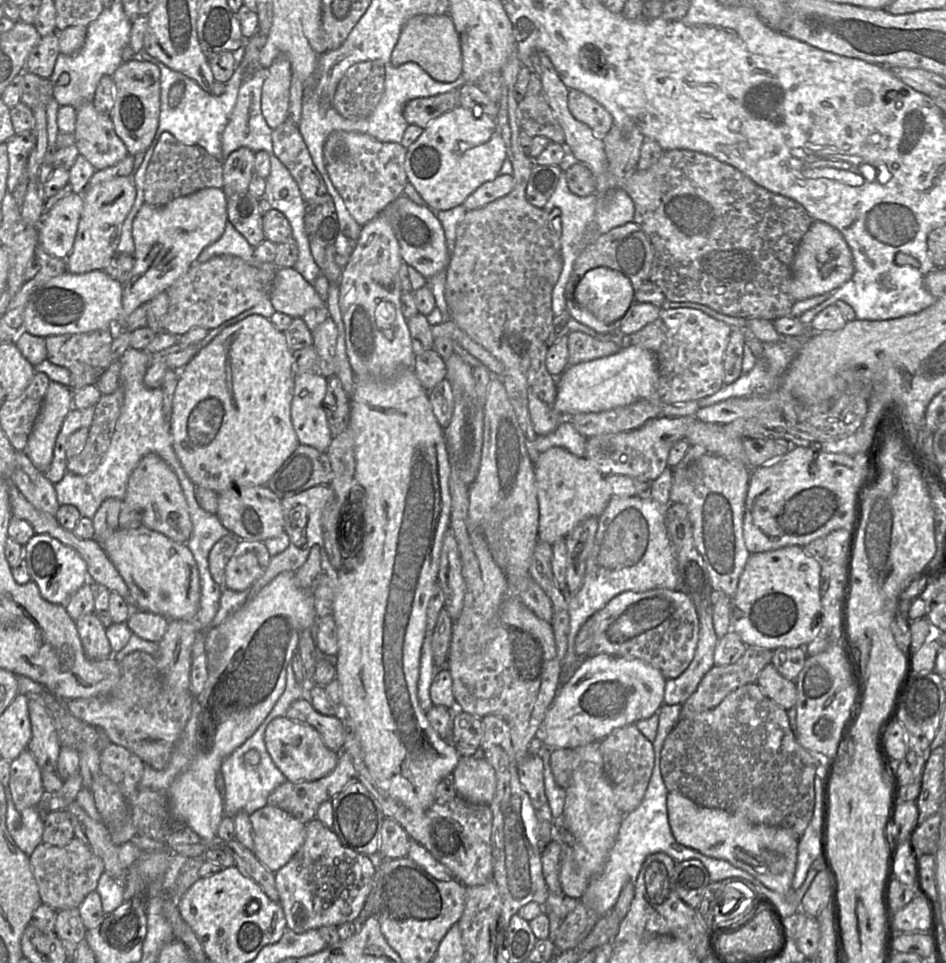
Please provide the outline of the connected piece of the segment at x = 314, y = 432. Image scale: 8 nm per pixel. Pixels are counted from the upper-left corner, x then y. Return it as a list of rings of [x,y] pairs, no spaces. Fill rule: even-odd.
[[[320,373],[297,374],[291,403],[291,421],[300,444],[326,452],[332,434],[324,409],[326,378]]]

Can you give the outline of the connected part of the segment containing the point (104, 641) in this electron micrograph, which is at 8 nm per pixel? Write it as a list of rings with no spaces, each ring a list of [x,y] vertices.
[[[93,612],[80,617],[76,628],[86,657],[90,660],[106,660],[114,655],[104,627]]]

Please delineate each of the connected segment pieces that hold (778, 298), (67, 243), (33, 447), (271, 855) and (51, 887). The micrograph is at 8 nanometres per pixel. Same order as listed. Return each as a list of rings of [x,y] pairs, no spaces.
[[[537,50],[535,51],[530,58],[530,68],[531,71],[534,72],[535,74],[537,74],[539,76],[539,78],[541,79],[542,85],[543,85],[543,90],[545,92],[545,95],[547,97],[547,100],[549,102],[549,105],[556,117],[556,119],[558,120],[559,124],[561,125],[564,134],[565,134],[565,144],[566,144],[566,149],[570,150],[568,152],[571,152],[573,159],[576,162],[582,163],[584,165],[586,165],[592,172],[595,181],[596,181],[596,192],[594,193],[594,195],[600,195],[600,196],[604,196],[604,193],[607,190],[624,190],[633,200],[634,205],[635,205],[635,216],[634,216],[634,220],[633,222],[627,223],[623,226],[620,227],[616,227],[614,229],[612,229],[611,231],[609,231],[606,234],[600,235],[592,244],[590,244],[585,250],[583,250],[580,255],[578,256],[578,258],[575,260],[574,265],[573,265],[573,271],[572,274],[570,276],[570,279],[566,285],[566,289],[565,289],[565,300],[566,300],[566,306],[567,306],[567,302],[568,300],[571,300],[571,293],[573,288],[577,288],[580,281],[582,280],[582,278],[584,277],[584,275],[595,268],[599,268],[599,267],[606,267],[606,268],[610,268],[616,271],[619,271],[620,273],[622,273],[623,275],[625,275],[631,282],[632,287],[634,289],[634,299],[636,301],[636,292],[639,290],[639,288],[641,287],[641,285],[643,283],[645,283],[648,280],[651,280],[656,286],[659,287],[659,289],[662,291],[662,293],[664,294],[665,298],[668,301],[671,302],[692,302],[692,303],[697,303],[697,304],[702,304],[705,306],[710,307],[711,309],[724,314],[726,316],[731,316],[731,317],[737,317],[737,318],[744,318],[744,319],[754,319],[754,318],[758,318],[758,319],[765,319],[765,320],[770,320],[770,321],[774,321],[776,319],[779,318],[783,318],[786,317],[790,314],[792,307],[794,306],[794,304],[796,303],[794,298],[791,295],[790,292],[790,288],[791,288],[791,284],[792,284],[792,264],[793,264],[793,260],[794,260],[794,256],[796,253],[796,250],[798,248],[798,245],[801,241],[801,239],[803,238],[803,236],[805,235],[805,233],[809,230],[810,226],[813,223],[813,219],[812,217],[809,215],[809,213],[805,210],[805,208],[798,202],[787,198],[785,196],[779,195],[779,194],[775,194],[773,192],[768,191],[767,189],[763,188],[762,186],[756,184],[752,179],[750,179],[748,176],[746,176],[745,174],[743,174],[742,172],[740,172],[738,169],[736,169],[735,167],[726,164],[724,162],[719,161],[718,159],[710,156],[710,155],[706,155],[703,153],[699,153],[699,152],[695,152],[695,151],[690,151],[690,150],[683,150],[683,149],[675,149],[675,150],[668,150],[668,151],[664,151],[663,155],[660,157],[660,159],[658,160],[658,162],[656,164],[654,164],[652,167],[650,167],[647,170],[644,171],[639,171],[638,169],[629,177],[616,177],[612,174],[611,170],[610,170],[610,166],[609,166],[609,162],[605,153],[605,149],[604,149],[604,143],[603,140],[597,138],[594,136],[591,128],[589,126],[587,126],[586,124],[578,121],[571,113],[571,111],[569,110],[569,106],[568,106],[568,96],[569,96],[569,91],[570,89],[568,89],[565,84],[562,82],[562,80],[560,79],[556,69],[554,68],[550,58],[547,56],[547,54],[541,50]]]
[[[72,192],[59,200],[49,211],[45,210],[44,217],[38,225],[38,242],[46,252],[66,260],[73,249],[82,209],[82,194]]]
[[[50,380],[42,409],[25,448],[32,464],[43,474],[51,465],[57,436],[72,408],[71,388]]]
[[[265,805],[249,814],[253,835],[254,856],[272,873],[282,868],[301,847],[305,837],[305,824],[284,810]]]
[[[77,837],[65,846],[52,846],[41,842],[29,856],[33,876],[37,882],[42,903],[50,906],[55,911],[79,908],[88,893],[95,891],[99,878],[104,870],[101,858],[95,855],[91,849]]]

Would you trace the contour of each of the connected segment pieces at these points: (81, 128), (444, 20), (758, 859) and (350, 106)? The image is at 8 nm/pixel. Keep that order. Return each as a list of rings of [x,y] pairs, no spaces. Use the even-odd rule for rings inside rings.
[[[85,102],[76,109],[76,128],[73,133],[78,152],[96,170],[116,165],[127,155],[127,147],[115,132],[110,115],[99,112],[93,102]]]
[[[420,14],[410,18],[402,28],[390,62],[395,67],[415,62],[438,82],[457,80],[462,75],[463,60],[459,34],[450,15]]]
[[[670,791],[667,796],[668,820],[676,841],[697,850],[705,856],[721,859],[742,869],[758,879],[767,888],[786,895],[791,890],[796,871],[799,838],[789,829],[750,822],[743,817],[722,809],[700,806],[678,791]]]
[[[364,61],[351,66],[338,83],[333,107],[343,117],[359,120],[369,116],[384,92],[385,62]]]

